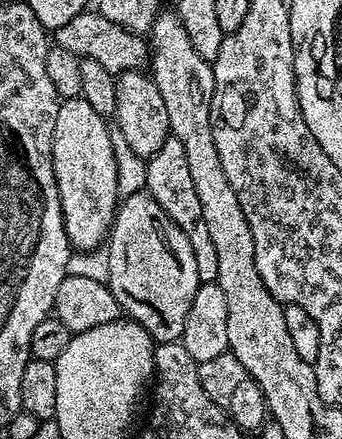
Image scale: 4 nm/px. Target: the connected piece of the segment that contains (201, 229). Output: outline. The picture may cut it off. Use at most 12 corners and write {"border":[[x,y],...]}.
{"border":[[181,139],[146,158],[146,192],[169,215],[197,263],[218,282],[217,247]]}

